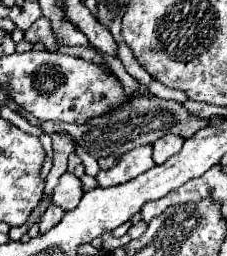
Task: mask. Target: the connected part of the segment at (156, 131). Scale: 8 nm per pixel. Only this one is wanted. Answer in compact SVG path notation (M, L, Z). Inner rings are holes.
M134 94L134 104L130 104L130 108L118 108L118 110L110 112L110 116L96 116L94 120L88 120L86 124L42 122L42 120L34 120L34 116L30 116L30 112L26 112L24 118L32 126L44 130L46 134L68 132L96 160L106 158L106 156L120 156L120 154L130 152L132 148L138 148L138 146L144 146L144 144L154 144L158 138L162 138L166 134L178 134L186 140L186 138L194 136L194 132L198 132L198 130L202 130L210 124L208 118L192 116L182 104L178 104L174 100L148 98L146 94Z

